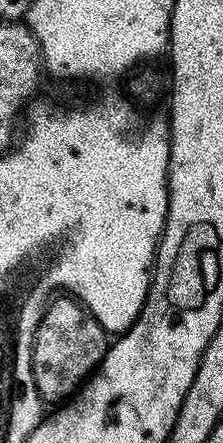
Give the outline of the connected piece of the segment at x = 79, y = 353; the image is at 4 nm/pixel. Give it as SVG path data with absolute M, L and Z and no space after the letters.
M68 295L50 300L33 338L33 378L42 402L61 403L72 398L82 388L86 378L101 364L106 348L105 330L80 301Z

